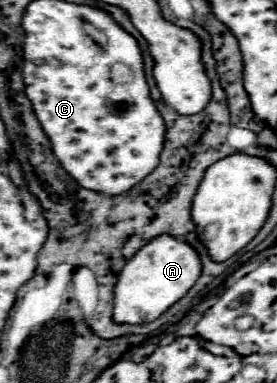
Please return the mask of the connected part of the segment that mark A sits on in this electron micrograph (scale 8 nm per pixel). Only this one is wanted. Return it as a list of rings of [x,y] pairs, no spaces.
[[[170,234],[152,238],[126,262],[118,276],[114,288],[114,322],[142,324],[158,318],[194,286],[200,272],[200,254],[188,242],[182,242],[182,238],[170,238]]]

